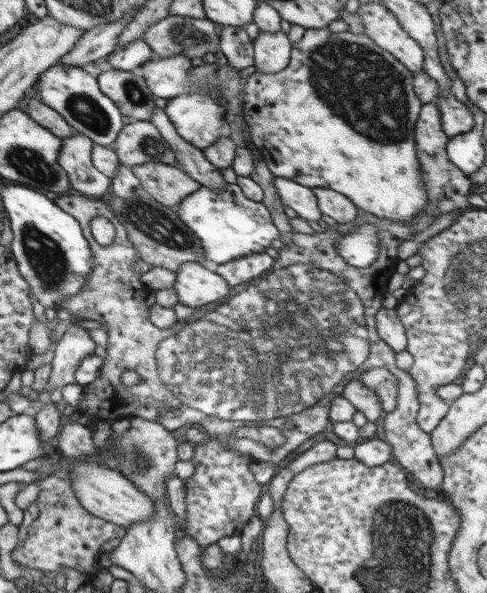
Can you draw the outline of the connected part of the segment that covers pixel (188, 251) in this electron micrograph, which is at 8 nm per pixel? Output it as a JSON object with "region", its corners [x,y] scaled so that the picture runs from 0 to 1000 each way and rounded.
{"region":[[[224,325],[214,329],[209,339],[234,352],[236,363],[261,384],[265,405],[277,411],[287,435],[308,449],[363,460],[386,442],[407,442],[417,447],[429,444],[405,396],[372,373],[372,364],[361,354],[326,342],[306,329],[273,332],[273,336],[244,336],[236,325]]]}

